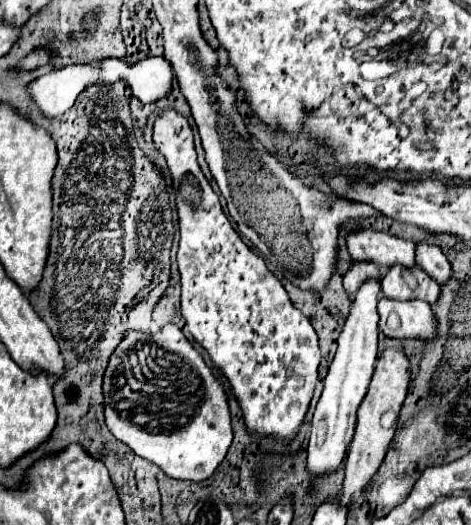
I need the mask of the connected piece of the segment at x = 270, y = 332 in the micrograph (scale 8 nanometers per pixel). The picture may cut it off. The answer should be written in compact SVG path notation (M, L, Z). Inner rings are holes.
M164 110L154 124L154 144L164 154L172 188L176 192L178 224L180 224L180 244L178 244L178 270L182 282L182 316L188 324L194 340L210 354L214 366L226 376L236 402L242 408L244 424L248 434L258 440L264 436L290 442L298 436L304 416L308 412L314 386L318 382L320 366L320 346L316 330L310 320L304 318L290 302L280 280L266 268L264 260L256 256L236 234L230 220L226 218L218 196L208 184L196 162L194 136L188 120L174 110Z

